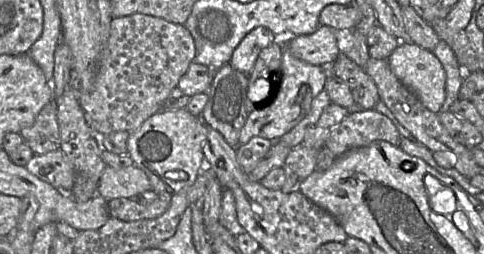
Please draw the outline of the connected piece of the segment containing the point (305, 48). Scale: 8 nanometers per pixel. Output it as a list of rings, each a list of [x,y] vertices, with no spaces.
[[[325,25],[311,34],[293,37],[285,46],[296,58],[322,67],[329,67],[340,54],[336,30]]]

